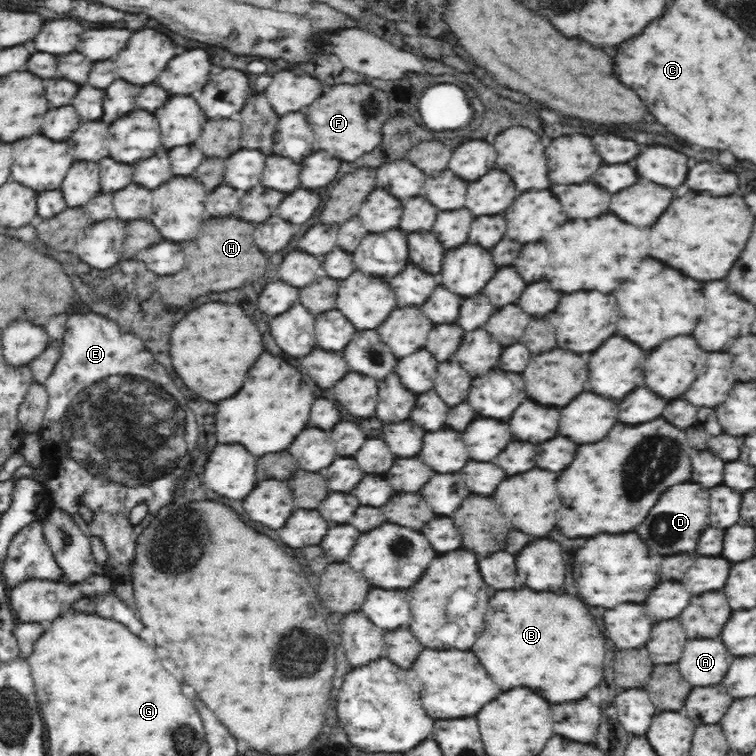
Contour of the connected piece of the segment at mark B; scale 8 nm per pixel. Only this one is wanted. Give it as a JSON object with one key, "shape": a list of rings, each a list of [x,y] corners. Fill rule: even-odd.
{"shape":[[[502,590],[492,596],[490,610],[486,612],[486,628],[472,646],[472,652],[480,658],[490,678],[502,688],[528,686],[550,702],[574,702],[582,700],[592,688],[596,688],[604,674],[606,642],[594,618],[588,614],[584,602],[568,594],[534,592],[534,590]]]}

